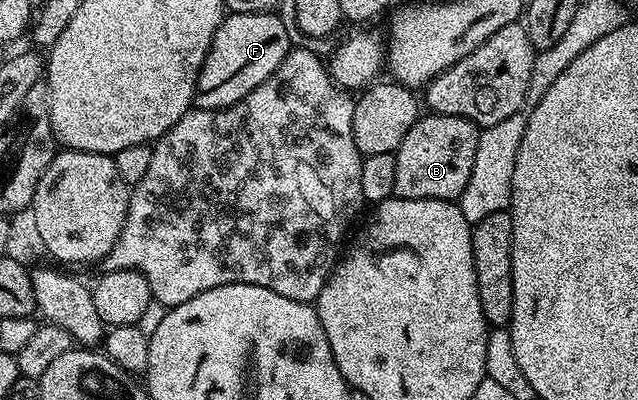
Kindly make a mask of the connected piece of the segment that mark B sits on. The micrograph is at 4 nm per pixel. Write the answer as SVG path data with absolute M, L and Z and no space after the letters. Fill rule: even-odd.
M427 112L404 135L396 159L396 187L394 196L404 199L440 199L457 202L464 187L468 187L468 175L472 175L472 163L476 159L476 143L480 129L474 122L443 113Z

